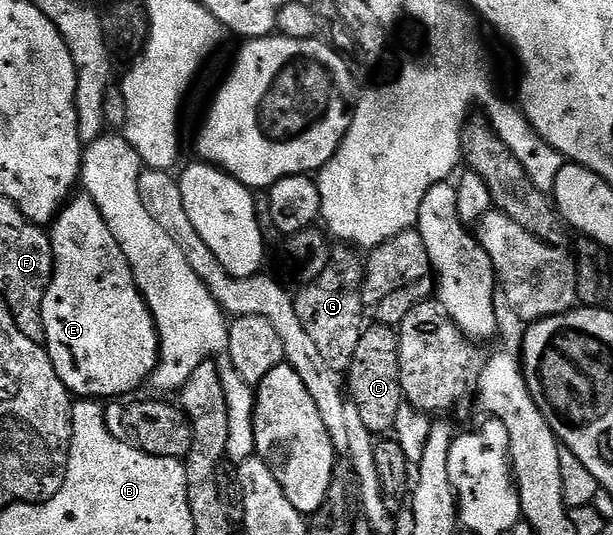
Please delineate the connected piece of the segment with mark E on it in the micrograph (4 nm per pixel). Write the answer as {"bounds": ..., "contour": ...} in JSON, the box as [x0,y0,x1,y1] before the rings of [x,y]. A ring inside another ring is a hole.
{"bounds":[43,196,159,400],"contour":[[[88,196],[80,197],[72,197],[63,209],[55,215],[54,222],[50,223],[49,226],[51,247],[55,253],[55,272],[51,276],[51,283],[45,292],[45,300],[43,301],[43,323],[47,333],[45,349],[53,368],[57,372],[57,376],[65,384],[65,388],[71,391],[72,395],[83,400],[104,400],[103,398],[107,398],[106,400],[119,400],[124,396],[134,395],[131,393],[142,382],[146,383],[154,374],[155,367],[159,365],[159,329],[155,327],[151,309],[147,307],[147,301],[143,299],[139,285],[136,284],[133,272],[125,260],[125,252],[121,252],[109,224],[105,222],[105,217],[98,211],[97,204],[94,203],[93,199]]]}

